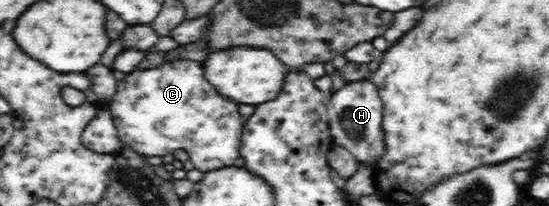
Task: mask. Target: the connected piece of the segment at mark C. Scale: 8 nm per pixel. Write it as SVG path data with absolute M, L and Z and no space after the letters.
M178 59L148 70L127 73L118 82L115 95L105 104L114 119L117 136L135 153L163 157L182 149L188 153L193 168L202 173L234 166L240 155L241 137L246 119L238 111L238 103L222 96L203 76L203 63Z

